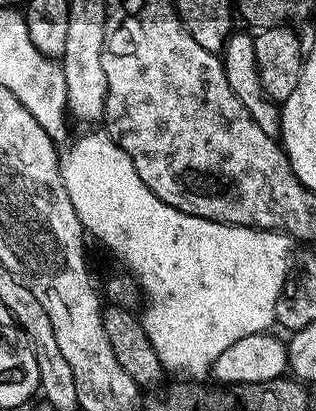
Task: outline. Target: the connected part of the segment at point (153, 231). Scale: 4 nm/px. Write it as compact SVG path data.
M88 129L85 135L80 135L68 148L59 152L60 176L66 185L66 193L70 193L70 205L74 205L74 213L78 213L78 221L84 226L89 236L97 235L122 262L125 263L127 274L136 280L142 299L145 299L144 311L142 310L142 322L146 329L146 337L150 337L150 345L154 347L154 353L158 355L158 361L162 361L165 372L181 371L184 377L204 377L212 370L214 361L224 350L230 349L234 341L242 341L242 337L250 337L259 331L268 331L276 323L276 302L281 291L284 290L284 278L288 276L290 260L294 254L294 240L291 235L282 231L264 231L260 227L239 227L233 223L219 223L203 219L190 213L182 213L166 201L162 201L148 188L138 177L138 169L134 169L134 161L126 157L126 153L114 142L108 132L103 129Z

